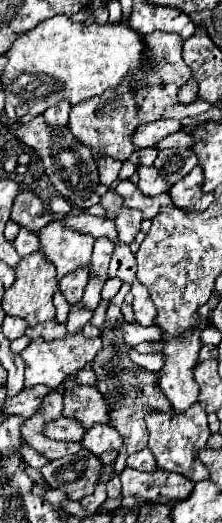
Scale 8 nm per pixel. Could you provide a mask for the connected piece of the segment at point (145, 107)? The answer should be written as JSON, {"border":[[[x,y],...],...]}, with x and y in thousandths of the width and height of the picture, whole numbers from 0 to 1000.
{"border":[[[685,61],[640,69],[649,99],[622,134],[595,134],[550,161],[514,172],[468,176],[450,187],[405,187],[324,203],[315,245],[324,256],[396,275],[423,294],[486,294],[541,310],[568,310],[613,287],[595,275],[595,256],[631,237],[730,229],[757,203],[802,199],[802,172],[829,164],[865,138],[820,115],[820,73],[784,61]]]}

